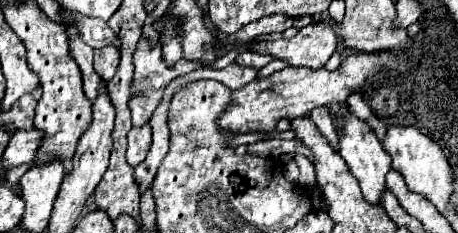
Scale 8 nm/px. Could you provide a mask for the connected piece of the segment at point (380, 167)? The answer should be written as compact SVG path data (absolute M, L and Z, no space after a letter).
M349 108L345 114L337 114L333 118L333 126L335 126L335 132L339 136L339 154L347 162L351 174L357 178L365 200L371 204L377 204L381 198L381 192L385 190L385 174L391 170L389 152L383 150L379 138L371 130L371 126L365 120L359 120Z

